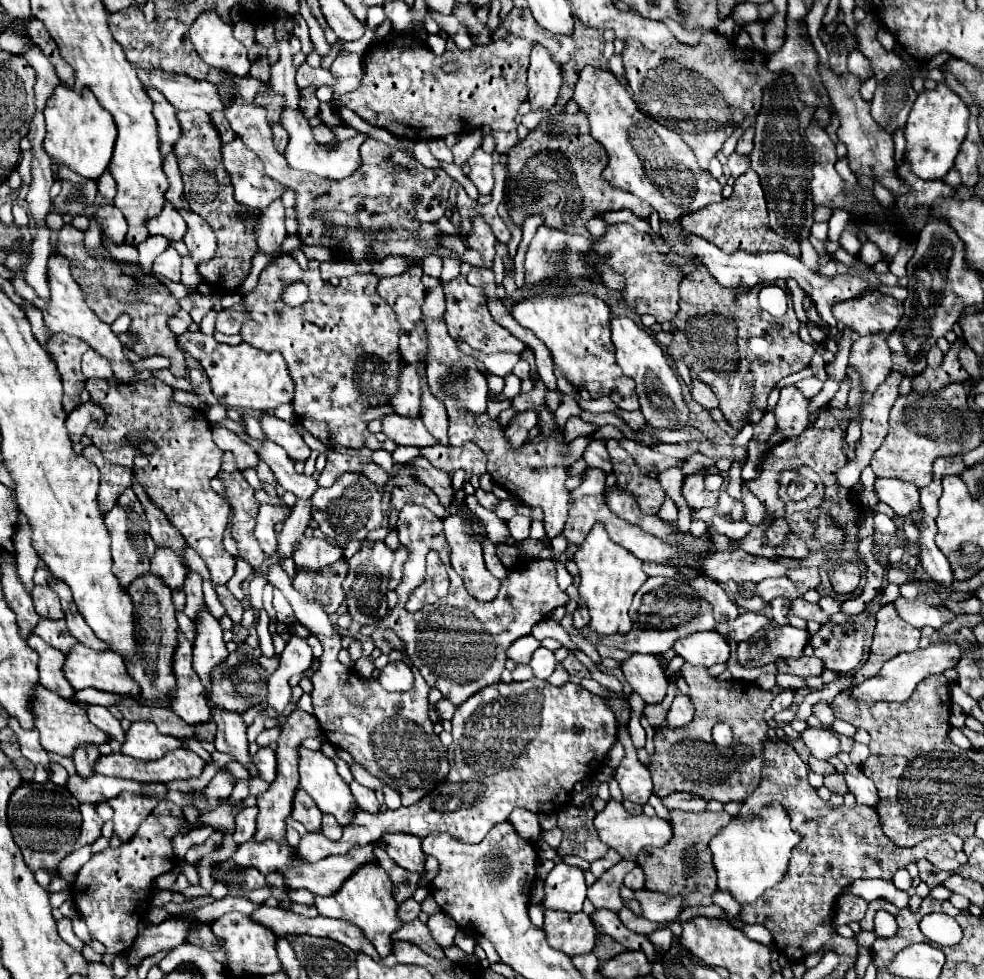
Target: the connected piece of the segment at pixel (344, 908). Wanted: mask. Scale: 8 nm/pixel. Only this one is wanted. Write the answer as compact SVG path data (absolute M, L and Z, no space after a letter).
M366 865L364 869L360 869L360 873L354 873L338 893L334 893L332 897L316 897L314 905L322 917L344 919L360 927L364 937L374 945L382 959L392 953L392 933L404 925L396 915L398 903L392 897L392 881L378 865Z

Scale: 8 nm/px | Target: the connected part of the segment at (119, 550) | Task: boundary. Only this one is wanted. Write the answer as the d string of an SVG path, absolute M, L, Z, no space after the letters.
M132 489L122 493L116 507L112 507L112 511L106 515L104 523L106 523L106 529L108 529L110 539L112 539L114 575L118 577L122 589L128 589L128 585L134 579L138 579L150 571L150 561L152 561L154 551L156 551L156 545L148 533L148 521L146 521L144 509L142 509L142 505Z

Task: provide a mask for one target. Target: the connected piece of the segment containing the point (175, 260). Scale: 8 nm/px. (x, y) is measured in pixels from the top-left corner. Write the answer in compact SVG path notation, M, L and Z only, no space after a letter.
M170 245L166 247L166 251L154 261L152 267L154 275L168 279L168 281L180 281L180 255L176 253L176 249Z

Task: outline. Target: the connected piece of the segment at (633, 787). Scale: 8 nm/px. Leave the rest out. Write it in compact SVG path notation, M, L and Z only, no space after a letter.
M617 722L617 725L618 739L624 745L626 757L622 759L620 767L616 769L614 779L618 781L624 799L634 801L638 805L644 805L644 803L648 803L648 799L652 795L652 777L650 777L650 771L636 757L636 747L632 745L628 726L619 722Z

